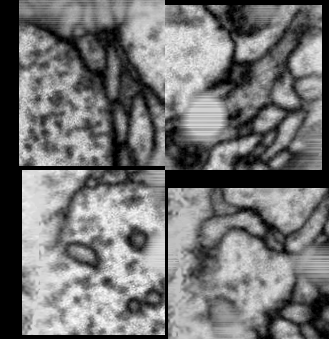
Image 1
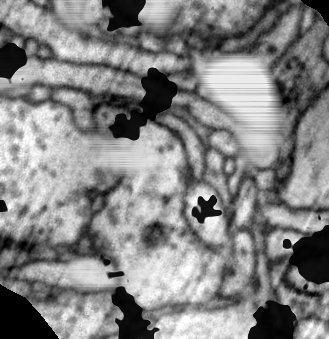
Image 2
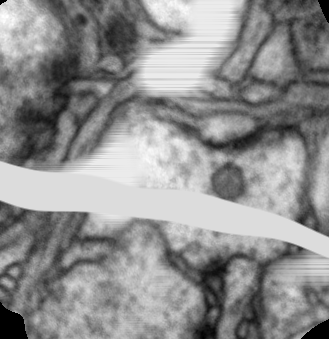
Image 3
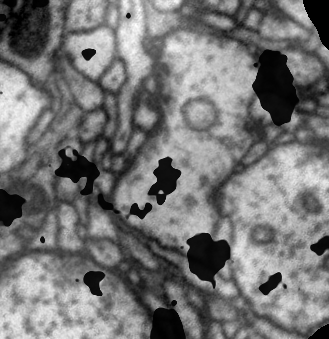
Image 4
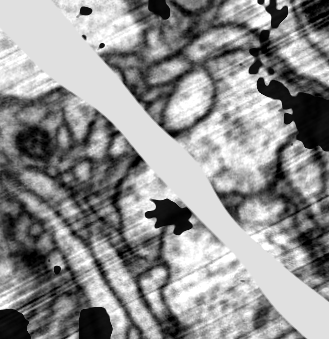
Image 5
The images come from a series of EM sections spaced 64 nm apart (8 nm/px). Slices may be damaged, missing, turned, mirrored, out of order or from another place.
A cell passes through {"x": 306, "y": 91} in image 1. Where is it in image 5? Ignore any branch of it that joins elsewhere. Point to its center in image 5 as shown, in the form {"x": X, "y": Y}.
{"x": 225, "y": 39}

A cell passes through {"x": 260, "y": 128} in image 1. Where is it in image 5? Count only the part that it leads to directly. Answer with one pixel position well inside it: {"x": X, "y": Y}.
{"x": 171, "y": 69}

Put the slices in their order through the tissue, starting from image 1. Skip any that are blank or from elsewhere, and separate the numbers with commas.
1, 4, 3, 2, 5

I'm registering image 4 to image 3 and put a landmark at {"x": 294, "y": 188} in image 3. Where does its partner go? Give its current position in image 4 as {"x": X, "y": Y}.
{"x": 212, "y": 48}

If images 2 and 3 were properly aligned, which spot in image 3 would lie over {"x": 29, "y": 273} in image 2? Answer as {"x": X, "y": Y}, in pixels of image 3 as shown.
{"x": 226, "y": 337}

